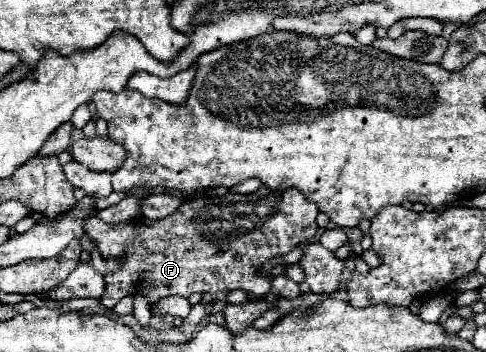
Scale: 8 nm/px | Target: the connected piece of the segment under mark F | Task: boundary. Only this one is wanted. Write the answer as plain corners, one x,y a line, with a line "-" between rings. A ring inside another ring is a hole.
259,187
255,193
241,195
227,191
221,197
201,197
181,205
173,215
165,219
135,219
129,223
113,225
109,223
109,259
125,257
127,263
121,271
111,273
105,283
109,285
109,309
125,295
145,295
149,303
155,303
167,295
183,295
191,293
219,293
245,289
255,293
257,297
265,297
269,293
269,277
259,277
257,269
269,261
271,257
289,253
293,247
309,243
315,235
315,215
319,213
317,205
307,201
299,189
285,189
283,193
273,193
269,187
-
133,287
139,291
133,293

